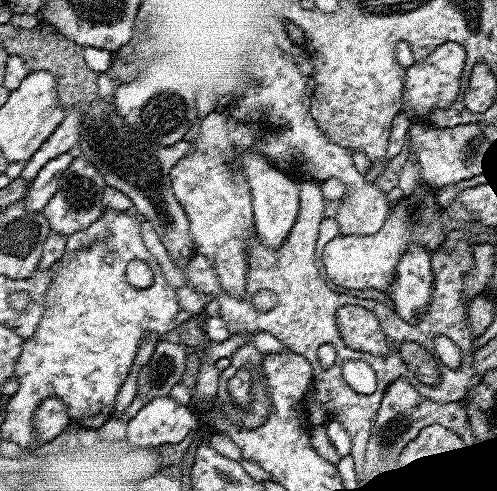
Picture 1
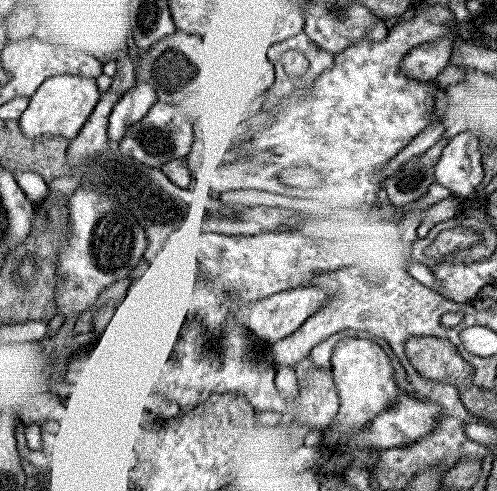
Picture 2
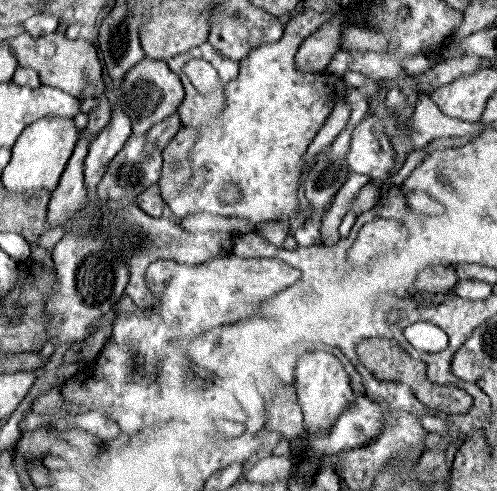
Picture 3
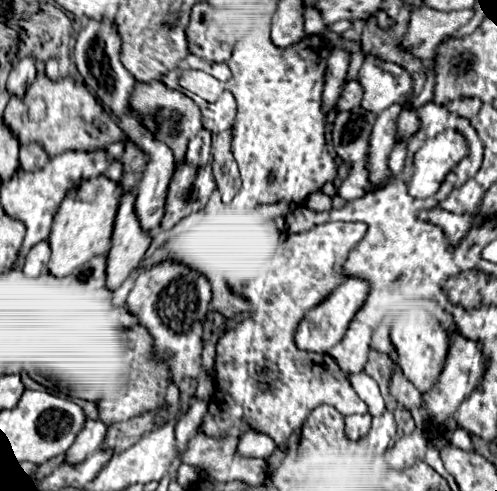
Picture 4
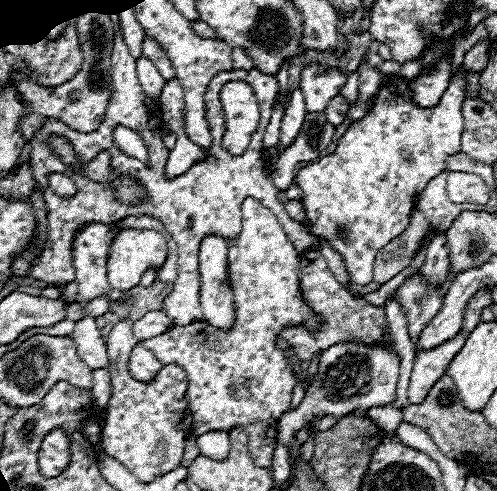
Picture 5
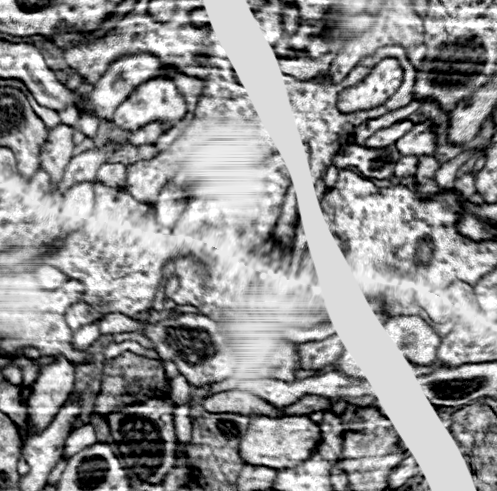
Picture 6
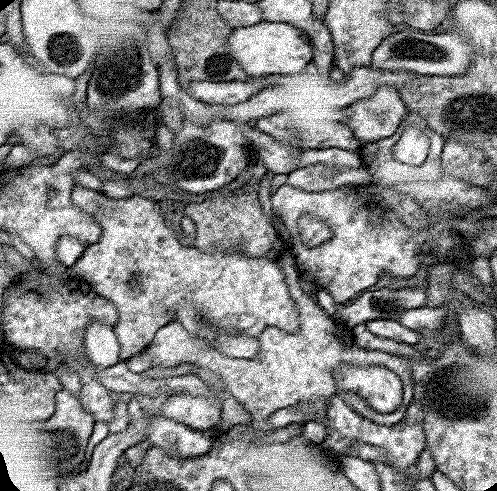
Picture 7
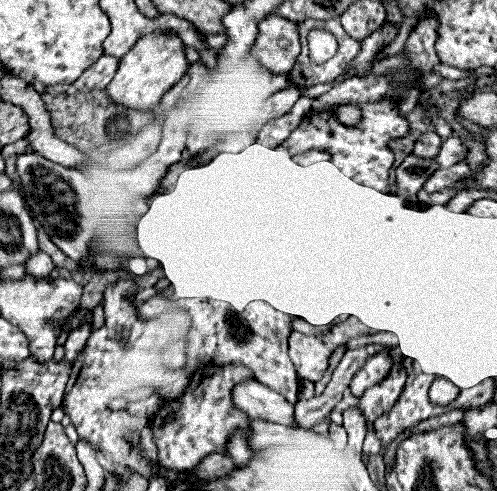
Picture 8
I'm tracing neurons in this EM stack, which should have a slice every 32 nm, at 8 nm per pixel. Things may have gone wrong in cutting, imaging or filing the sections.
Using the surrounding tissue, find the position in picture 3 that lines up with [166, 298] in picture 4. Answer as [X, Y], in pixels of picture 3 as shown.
[88, 265]

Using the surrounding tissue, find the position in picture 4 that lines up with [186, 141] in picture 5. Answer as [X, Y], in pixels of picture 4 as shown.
[465, 217]

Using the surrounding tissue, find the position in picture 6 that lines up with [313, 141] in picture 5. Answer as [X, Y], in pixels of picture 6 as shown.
[378, 165]

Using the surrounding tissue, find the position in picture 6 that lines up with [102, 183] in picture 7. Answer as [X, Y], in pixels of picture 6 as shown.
[101, 330]

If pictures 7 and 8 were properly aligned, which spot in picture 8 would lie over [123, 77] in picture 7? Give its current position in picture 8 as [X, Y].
[59, 199]

